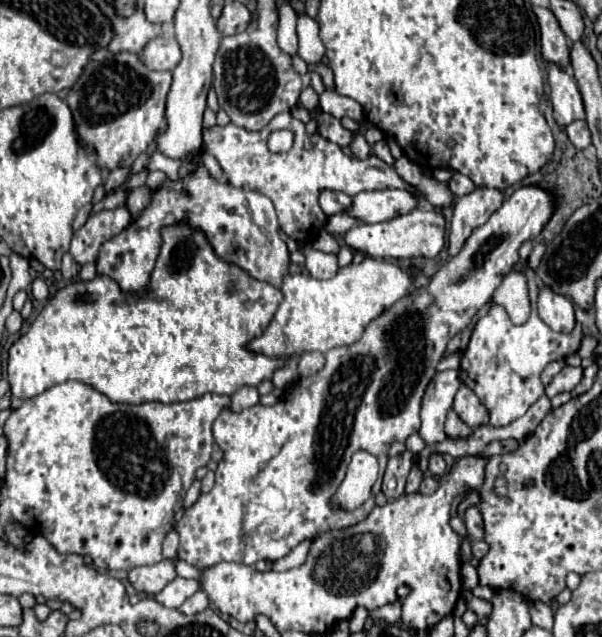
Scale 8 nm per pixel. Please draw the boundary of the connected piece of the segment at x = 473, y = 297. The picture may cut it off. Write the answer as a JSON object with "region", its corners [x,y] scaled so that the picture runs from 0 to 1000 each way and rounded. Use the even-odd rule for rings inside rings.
{"region":[[[872,290],[859,297],[846,312],[836,316],[836,322],[812,341],[806,353],[786,363],[766,397],[743,410],[719,432],[713,451],[689,454],[633,498],[616,504],[593,538],[543,551],[540,576],[517,592],[497,595],[480,626],[467,626],[447,639],[424,636],[400,648],[384,648],[380,642],[367,645],[354,664],[354,686],[374,714],[357,739],[357,765],[347,774],[331,777],[327,790],[307,802],[291,827],[301,846],[297,878],[327,893],[341,893],[367,881],[390,881],[407,887],[420,887],[430,878],[460,881],[500,849],[520,849],[547,830],[573,830],[593,818],[603,818],[623,796],[621,777],[590,802],[560,802],[547,793],[550,777],[573,749],[583,714],[600,705],[630,721],[633,739],[618,765],[618,774],[630,774],[643,732],[646,699],[653,692],[673,692],[683,680],[696,677],[699,623],[726,576],[726,567],[719,564],[719,538],[739,538],[743,545],[743,538],[782,507],[786,495],[816,469],[836,435],[846,432],[862,413],[865,385],[879,375],[889,375],[912,350],[912,341],[919,341],[919,303],[905,303],[905,297],[895,290]]]}

